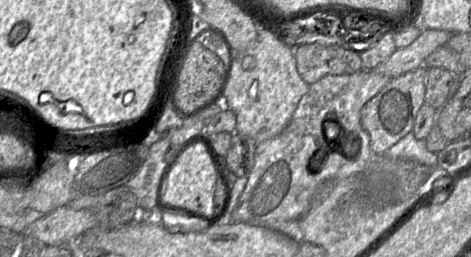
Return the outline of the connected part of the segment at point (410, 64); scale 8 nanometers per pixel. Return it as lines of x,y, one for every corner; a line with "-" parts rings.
422,28
420,35
413,43
405,48
396,49
396,51
389,57
388,60
378,65
375,69
371,69
370,71
376,71
390,78
397,78
407,72
423,66
424,60
437,48
446,45
451,36
452,33
448,31

